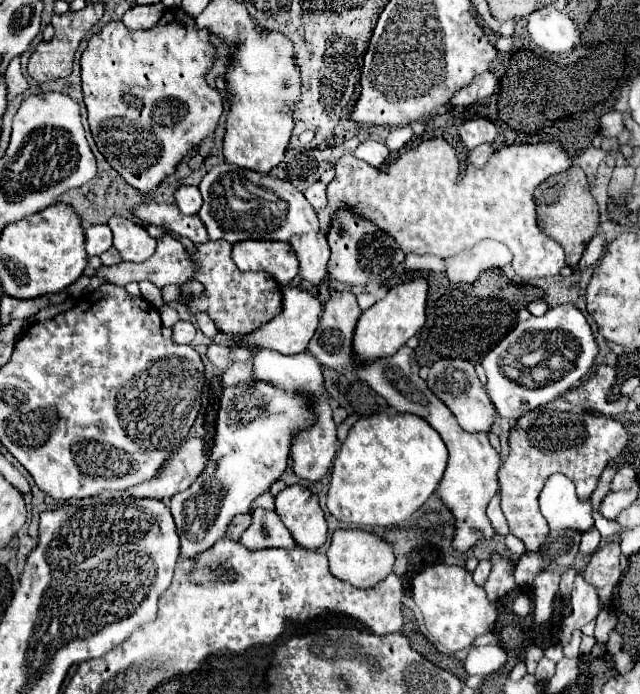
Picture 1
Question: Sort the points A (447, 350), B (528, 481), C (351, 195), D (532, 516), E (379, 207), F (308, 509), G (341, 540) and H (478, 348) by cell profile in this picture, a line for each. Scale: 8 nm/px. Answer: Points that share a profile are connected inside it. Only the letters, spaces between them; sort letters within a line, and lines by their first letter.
A H
B D
C E
F
G

